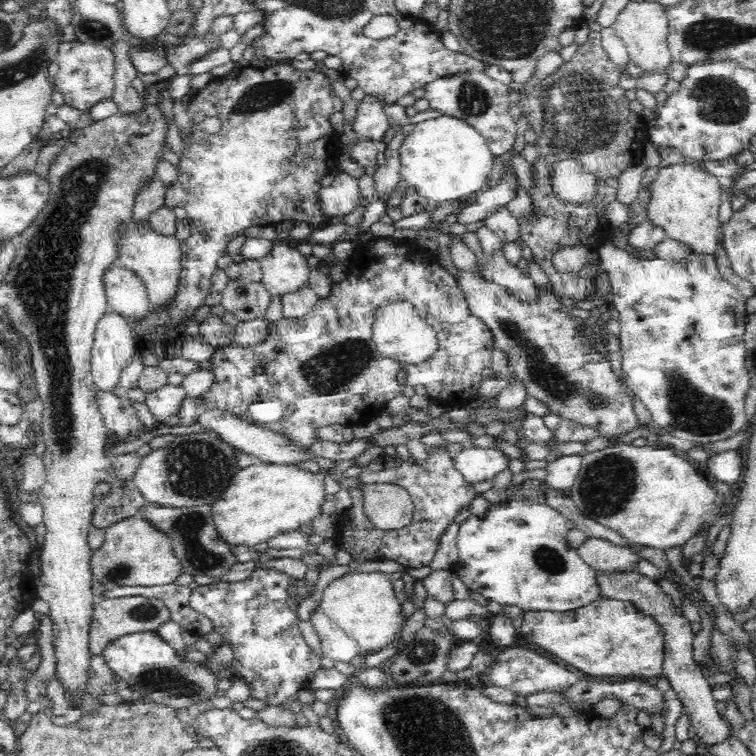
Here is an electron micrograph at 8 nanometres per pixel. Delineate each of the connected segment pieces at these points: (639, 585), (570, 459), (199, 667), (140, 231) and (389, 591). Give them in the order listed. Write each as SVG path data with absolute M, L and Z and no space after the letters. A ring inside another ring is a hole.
M639 571L613 575L600 573L597 581L604 597L632 605L638 613L650 616L652 621L660 627L662 643L664 643L660 676L666 677L671 684L671 689L676 691L680 705L682 705L681 713L690 719L690 726L696 734L695 738L700 747L707 751L713 746L730 740L734 732L732 726L716 709L716 700L712 697L713 686L708 683L704 669L696 663L692 655L692 639L695 633L690 627L691 622L682 615L682 609L674 605L672 597L660 589L657 581L646 578Z
M579 455L562 456L546 466L544 485L548 489L560 493L562 497L570 497L571 488L579 475L581 457Z
M139 632L118 637L103 648L101 656L122 683L127 683L132 691L140 692L143 699L175 709L206 701L212 698L216 690L218 678L208 671L207 661L194 663L181 660L157 632Z
M132 220L125 226L121 240L123 253L120 255L119 264L135 272L144 281L153 312L165 311L168 307L176 305L182 270L181 246L182 241L175 235L160 236L150 229L149 223L136 223Z
M380 571L344 574L323 589L320 608L326 617L354 639L363 656L378 653L392 644L406 622L391 580Z

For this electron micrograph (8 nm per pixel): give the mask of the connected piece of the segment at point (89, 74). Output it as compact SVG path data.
M63 42L57 54L58 71L51 78L55 91L64 96L66 104L83 111L112 96L115 87L116 59L110 48L84 42Z

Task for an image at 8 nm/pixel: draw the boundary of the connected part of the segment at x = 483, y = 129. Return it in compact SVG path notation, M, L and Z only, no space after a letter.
M472 71L440 78L439 81L427 84L424 90L429 108L472 126L482 135L495 157L512 150L518 126L508 113L508 108L511 107L508 104L508 86L488 77L486 73Z

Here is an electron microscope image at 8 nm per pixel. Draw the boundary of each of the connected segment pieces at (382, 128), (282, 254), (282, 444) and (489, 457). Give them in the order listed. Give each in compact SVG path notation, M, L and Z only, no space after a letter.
M366 95L357 106L353 130L361 139L366 139L382 147L382 140L391 124L380 101Z
M279 241L259 263L261 283L271 297L284 298L300 290L307 284L312 269L308 267L308 259L298 249Z
M216 407L207 409L203 414L198 416L196 424L200 424L202 428L210 431L215 431L223 441L225 441L233 449L238 449L245 455L250 455L254 460L263 463L276 464L292 464L300 461L311 460L313 456L309 449L295 448L289 446L286 440L279 438L272 432L259 428L258 426L251 426L242 420L233 418L228 412L224 412Z
M466 448L464 452L454 456L455 467L465 479L472 483L492 481L500 472L510 466L508 455L496 449Z

